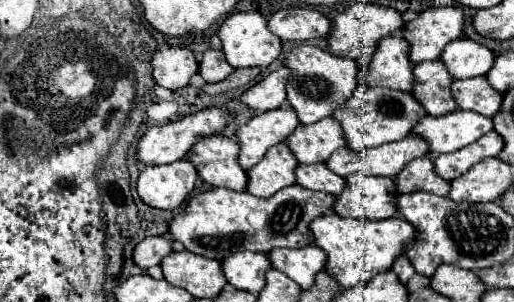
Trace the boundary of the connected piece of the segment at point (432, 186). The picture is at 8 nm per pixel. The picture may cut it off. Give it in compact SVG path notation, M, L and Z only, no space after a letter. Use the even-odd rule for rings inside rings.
M417 157L405 165L395 177L395 191L399 195L403 193L413 193L413 191L427 191L433 195L447 195L449 193L449 181L441 179L433 171L433 161L431 157Z

